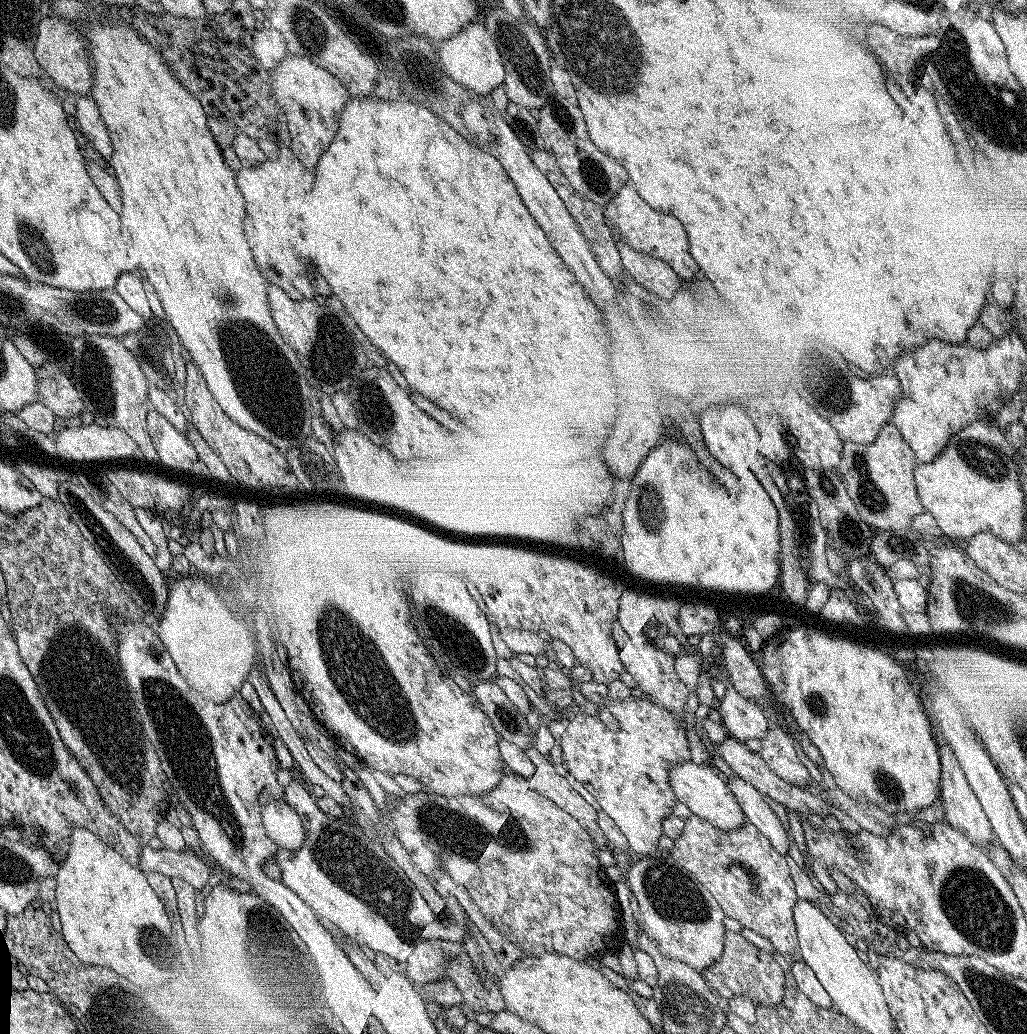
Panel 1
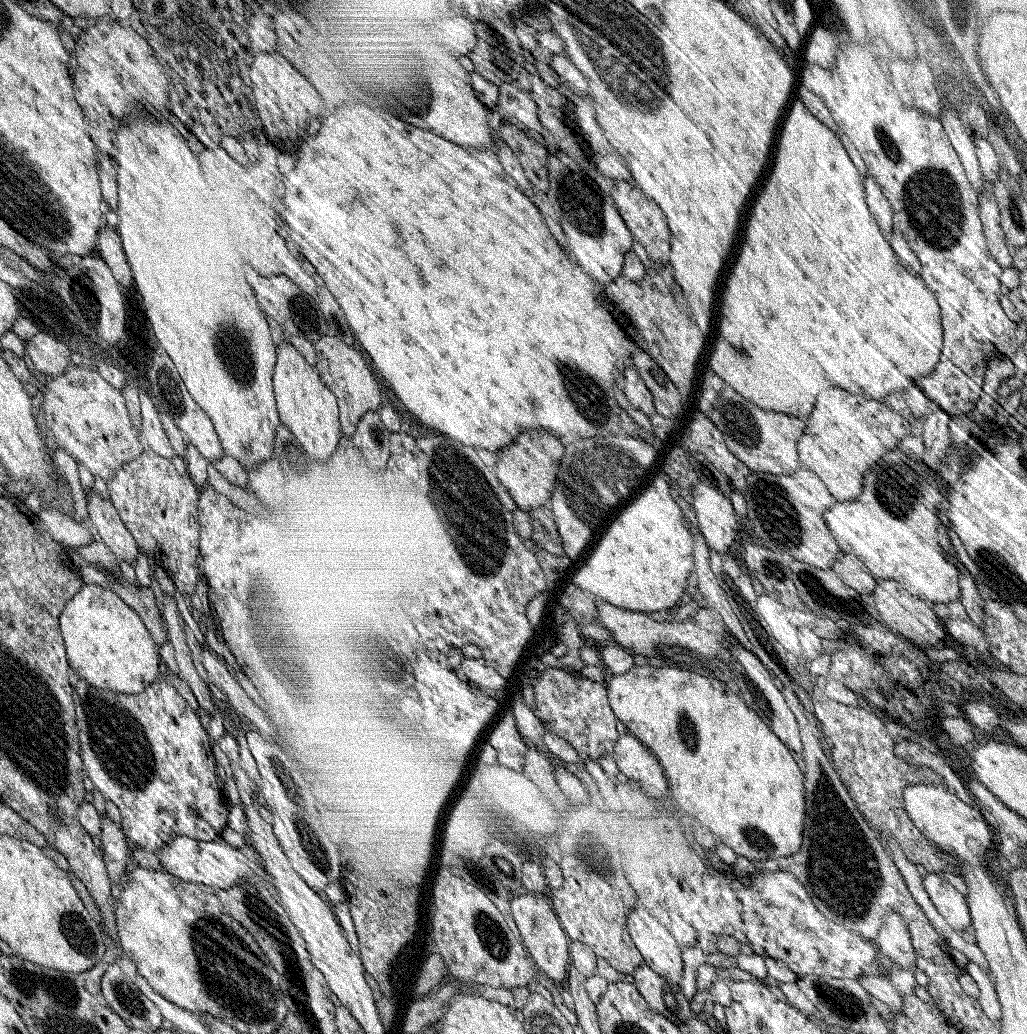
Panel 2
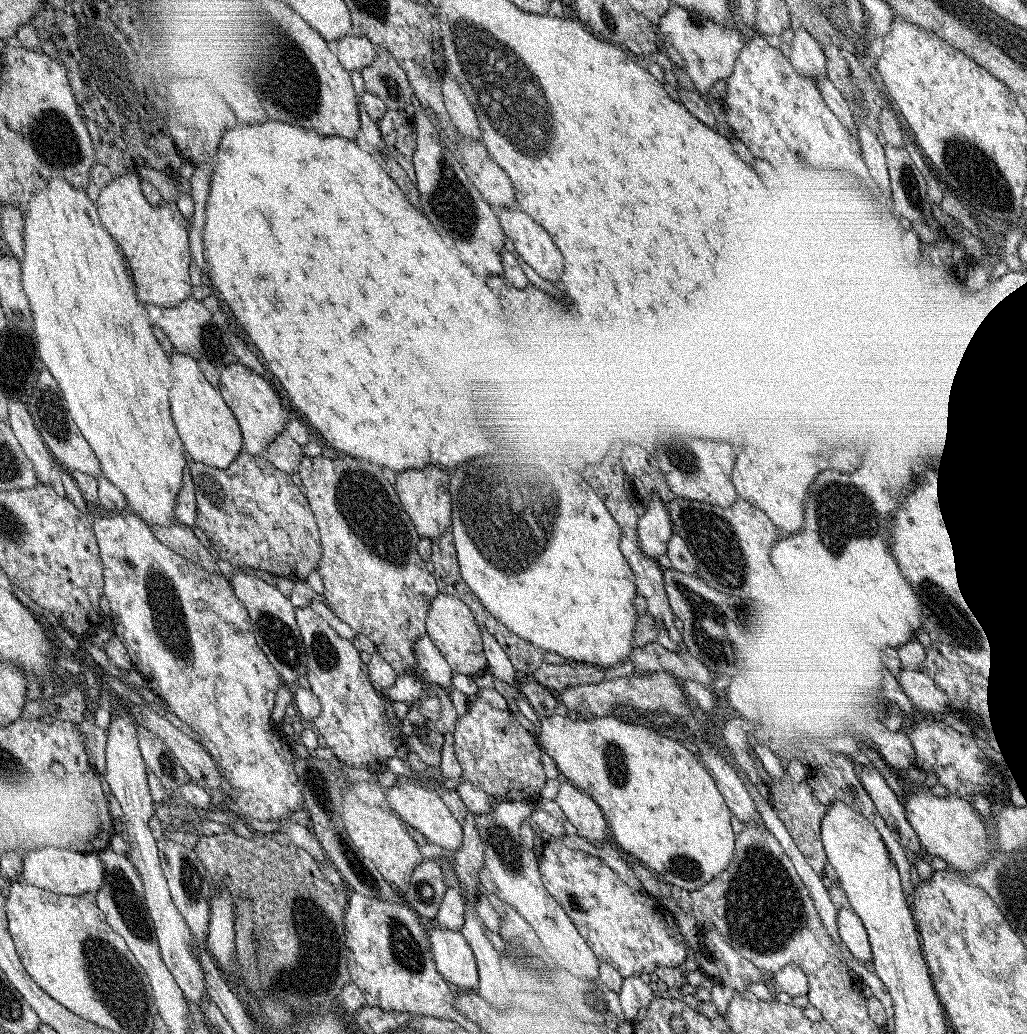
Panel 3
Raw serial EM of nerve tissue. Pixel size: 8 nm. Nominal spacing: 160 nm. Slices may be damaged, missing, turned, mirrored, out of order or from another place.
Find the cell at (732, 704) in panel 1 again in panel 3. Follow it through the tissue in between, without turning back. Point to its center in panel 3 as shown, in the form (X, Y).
(578, 807)

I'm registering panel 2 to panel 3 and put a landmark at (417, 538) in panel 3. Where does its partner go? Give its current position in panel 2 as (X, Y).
(518, 530)

